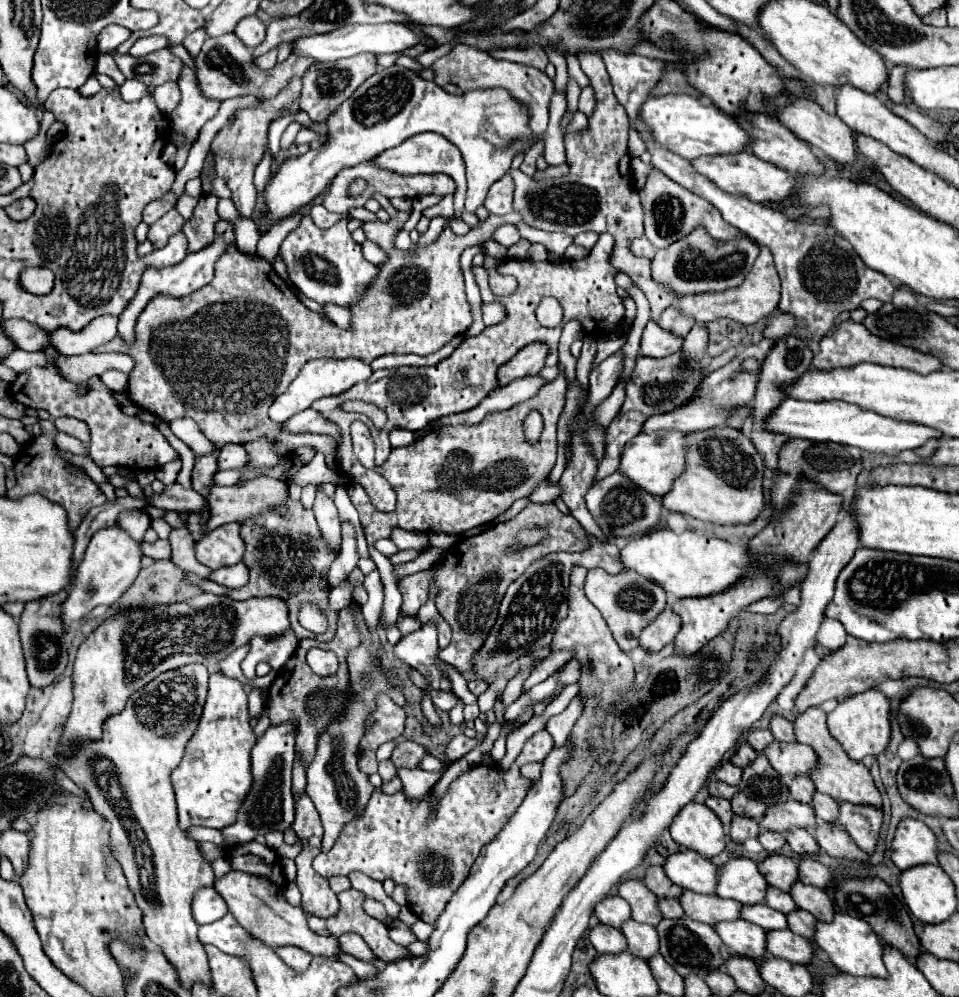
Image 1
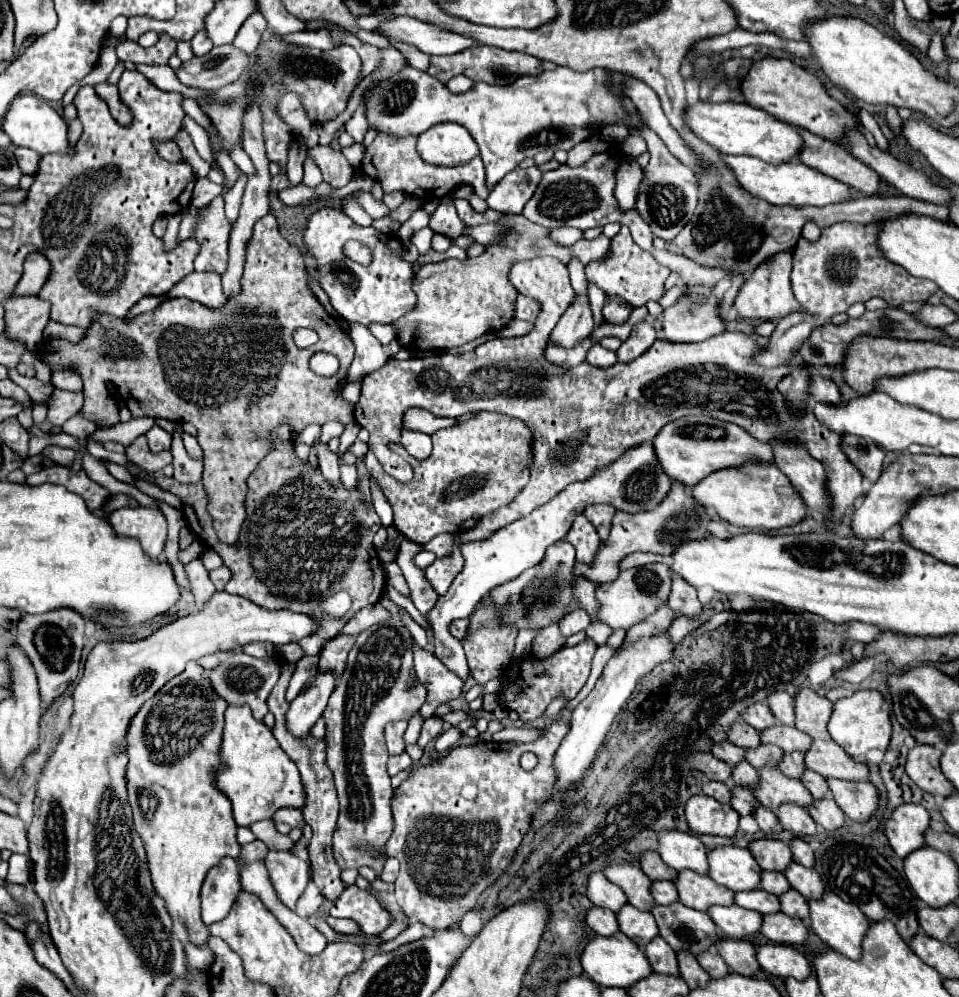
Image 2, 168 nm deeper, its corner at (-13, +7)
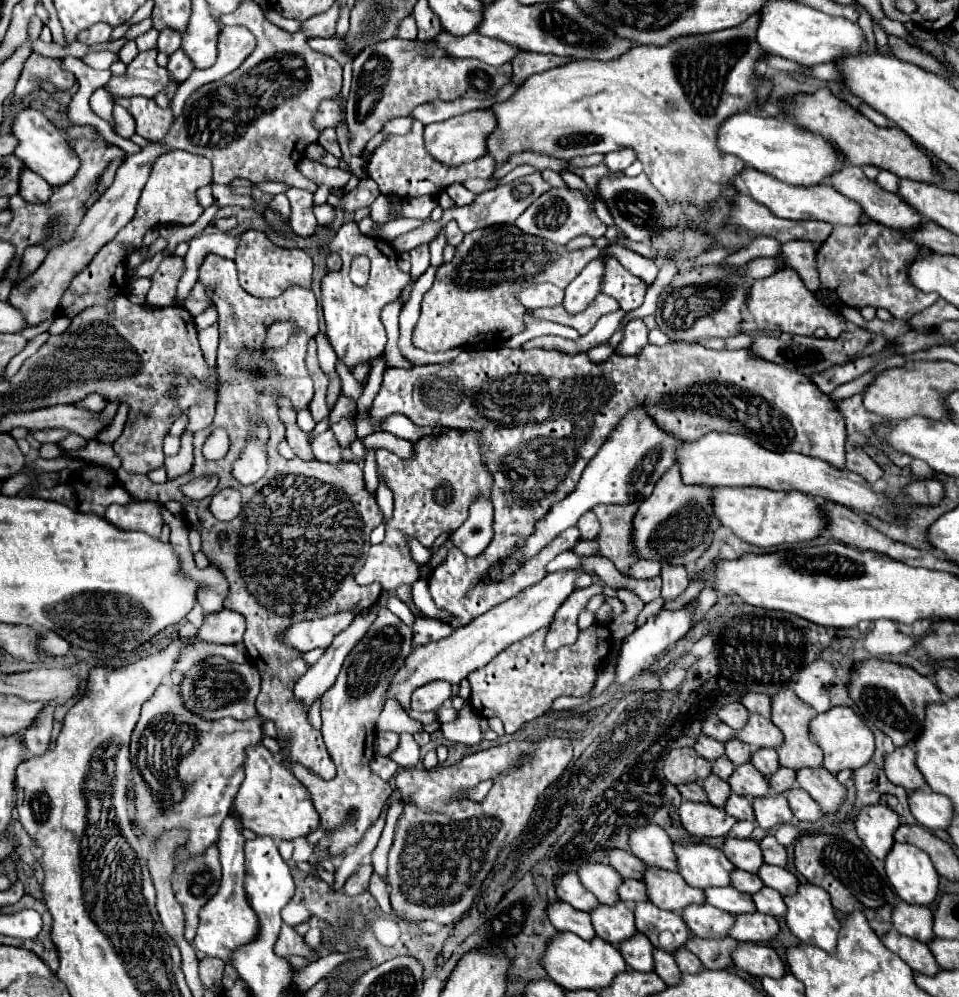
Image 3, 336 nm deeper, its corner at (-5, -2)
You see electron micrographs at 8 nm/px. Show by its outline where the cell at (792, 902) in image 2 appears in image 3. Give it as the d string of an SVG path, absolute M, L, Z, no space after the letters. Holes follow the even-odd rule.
M763 888L757 894L753 894L753 902L757 906L757 912L769 914L773 918L783 918L785 916L785 900L783 896L773 890L773 888Z

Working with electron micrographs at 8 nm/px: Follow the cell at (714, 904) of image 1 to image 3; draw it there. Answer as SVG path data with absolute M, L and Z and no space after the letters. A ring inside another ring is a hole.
M647 868L643 882L647 886L651 902L663 910L681 912L685 906L705 904L705 892L691 888L677 872Z

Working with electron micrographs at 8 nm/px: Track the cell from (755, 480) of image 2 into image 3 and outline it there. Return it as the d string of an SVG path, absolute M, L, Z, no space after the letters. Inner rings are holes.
M711 488L711 506L719 522L737 538L755 546L777 546L783 542L803 542L825 532L825 518L815 498L803 492L775 492L765 488Z

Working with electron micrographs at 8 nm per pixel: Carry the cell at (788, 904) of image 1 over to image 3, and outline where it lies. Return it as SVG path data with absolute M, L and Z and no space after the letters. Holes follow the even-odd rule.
M735 870L731 874L731 884L739 892L747 892L747 894L757 894L757 890L761 890L765 886L761 882L761 878L757 878L757 874L749 874L745 870Z

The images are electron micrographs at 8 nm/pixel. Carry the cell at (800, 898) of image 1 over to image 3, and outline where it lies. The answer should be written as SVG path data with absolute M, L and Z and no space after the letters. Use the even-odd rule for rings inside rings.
M763 864L759 868L759 878L765 882L765 886L779 890L783 896L789 894L797 894L797 886L799 886L799 878L789 872L787 868L777 868L771 864Z

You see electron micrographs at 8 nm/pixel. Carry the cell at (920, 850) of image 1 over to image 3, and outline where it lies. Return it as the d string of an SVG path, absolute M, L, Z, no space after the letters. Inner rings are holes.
M881 804L863 808L859 816L855 818L855 828L857 828L859 838L865 842L869 852L877 856L879 860L883 860L893 848L895 844L893 834L897 832L899 824L901 822L897 814L891 808L881 806Z

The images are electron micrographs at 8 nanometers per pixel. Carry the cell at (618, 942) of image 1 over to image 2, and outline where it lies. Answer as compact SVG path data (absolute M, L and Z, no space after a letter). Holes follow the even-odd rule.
M591 907L585 915L585 923L597 933L597 935L613 935L617 933L617 917L613 911L603 907Z

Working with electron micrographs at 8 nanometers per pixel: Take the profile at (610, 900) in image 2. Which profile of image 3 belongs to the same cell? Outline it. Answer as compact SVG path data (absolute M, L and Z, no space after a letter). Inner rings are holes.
M565 874L557 880L557 894L561 900L565 900L567 904L571 904L577 910L589 912L593 910L593 906L599 906L597 898L593 898L593 894L589 894L583 886L581 880L577 878L577 874Z

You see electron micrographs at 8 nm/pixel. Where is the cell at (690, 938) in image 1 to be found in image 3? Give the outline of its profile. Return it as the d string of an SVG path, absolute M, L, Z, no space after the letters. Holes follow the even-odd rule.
M637 902L637 906L635 906L635 926L641 934L645 934L651 940L651 944L655 948L665 950L665 952L675 952L675 950L683 948L685 942L691 936L689 928L685 926L685 920L679 914L665 912L661 908L657 908L653 902ZM663 932L673 934L671 946L661 946L659 936Z

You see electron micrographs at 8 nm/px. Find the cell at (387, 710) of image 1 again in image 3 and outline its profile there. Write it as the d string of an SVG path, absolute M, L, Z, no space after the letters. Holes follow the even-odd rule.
M377 732L375 736L375 750L381 756L389 756L399 744L399 734L397 732Z

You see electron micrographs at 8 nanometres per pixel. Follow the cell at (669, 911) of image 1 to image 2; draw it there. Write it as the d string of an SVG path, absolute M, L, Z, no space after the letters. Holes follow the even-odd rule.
M653 881L651 883L651 895L653 895L655 903L661 903L661 905L671 905L671 903L679 901L671 881Z

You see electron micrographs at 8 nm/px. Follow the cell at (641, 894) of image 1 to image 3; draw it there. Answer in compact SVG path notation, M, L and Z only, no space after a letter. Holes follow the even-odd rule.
M587 864L579 870L579 878L587 890L591 890L601 904L617 904L619 902L619 886L623 878L605 864Z

